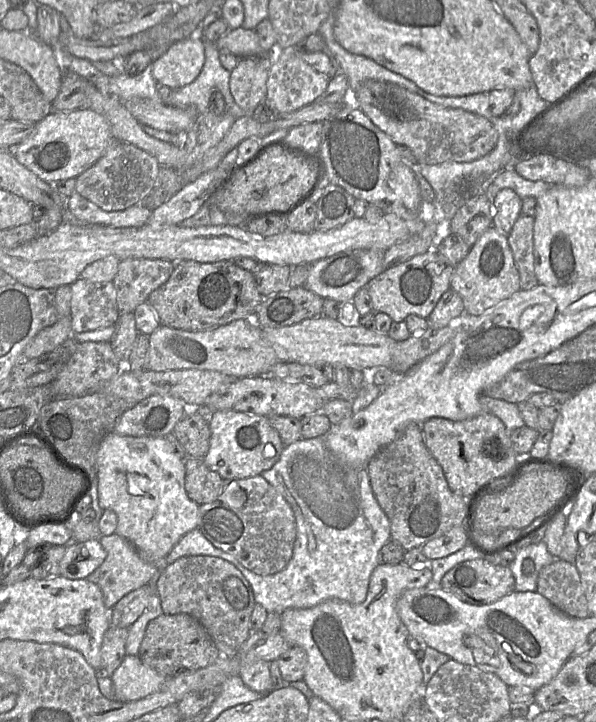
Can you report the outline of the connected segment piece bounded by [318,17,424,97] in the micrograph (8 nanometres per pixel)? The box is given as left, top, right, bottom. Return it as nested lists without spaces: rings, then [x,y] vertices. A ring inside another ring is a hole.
[[[332,17],[321,24],[318,34],[324,39],[328,53],[338,62],[341,72],[347,76],[350,88],[354,93],[362,82],[374,79],[399,85],[424,97],[423,89],[408,78],[395,74],[370,58],[344,49],[335,39]]]

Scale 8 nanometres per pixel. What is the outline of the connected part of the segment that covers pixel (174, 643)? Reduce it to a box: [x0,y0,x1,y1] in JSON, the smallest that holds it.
[139,613,221,679]

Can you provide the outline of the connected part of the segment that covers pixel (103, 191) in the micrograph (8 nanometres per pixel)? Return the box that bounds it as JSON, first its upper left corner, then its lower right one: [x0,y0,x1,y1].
[75,139,161,211]

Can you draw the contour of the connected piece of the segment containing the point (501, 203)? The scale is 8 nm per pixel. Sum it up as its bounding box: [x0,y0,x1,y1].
[492,188,522,237]

